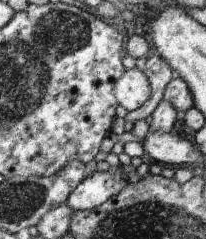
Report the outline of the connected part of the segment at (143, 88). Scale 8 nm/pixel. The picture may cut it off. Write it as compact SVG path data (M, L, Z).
M138 67L127 69L121 79L117 80L117 99L119 104L128 111L143 106L151 96L151 86L143 71Z

